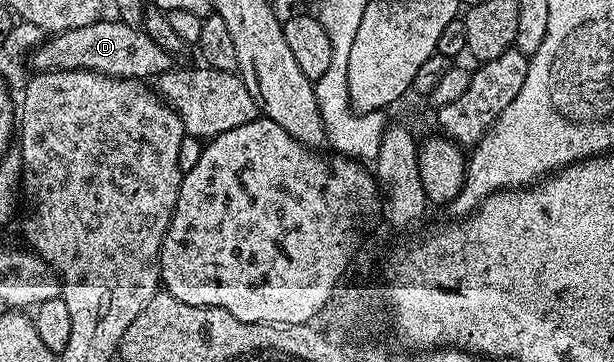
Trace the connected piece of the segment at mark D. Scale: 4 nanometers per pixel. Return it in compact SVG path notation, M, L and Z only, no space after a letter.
M100 18L89 26L77 26L77 30L54 33L34 50L29 64L36 73L57 70L89 70L122 80L146 81L165 74L173 66L173 58L142 28L125 26L118 18Z

